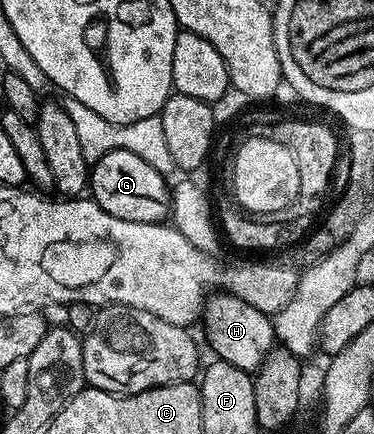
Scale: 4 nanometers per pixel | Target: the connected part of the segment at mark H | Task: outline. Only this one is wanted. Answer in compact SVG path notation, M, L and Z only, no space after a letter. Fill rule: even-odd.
M223 291L215 292L207 298L202 310L202 326L206 329L206 339L221 362L234 365L251 373L265 363L266 356L275 348L276 337L271 316L248 305L242 298Z

